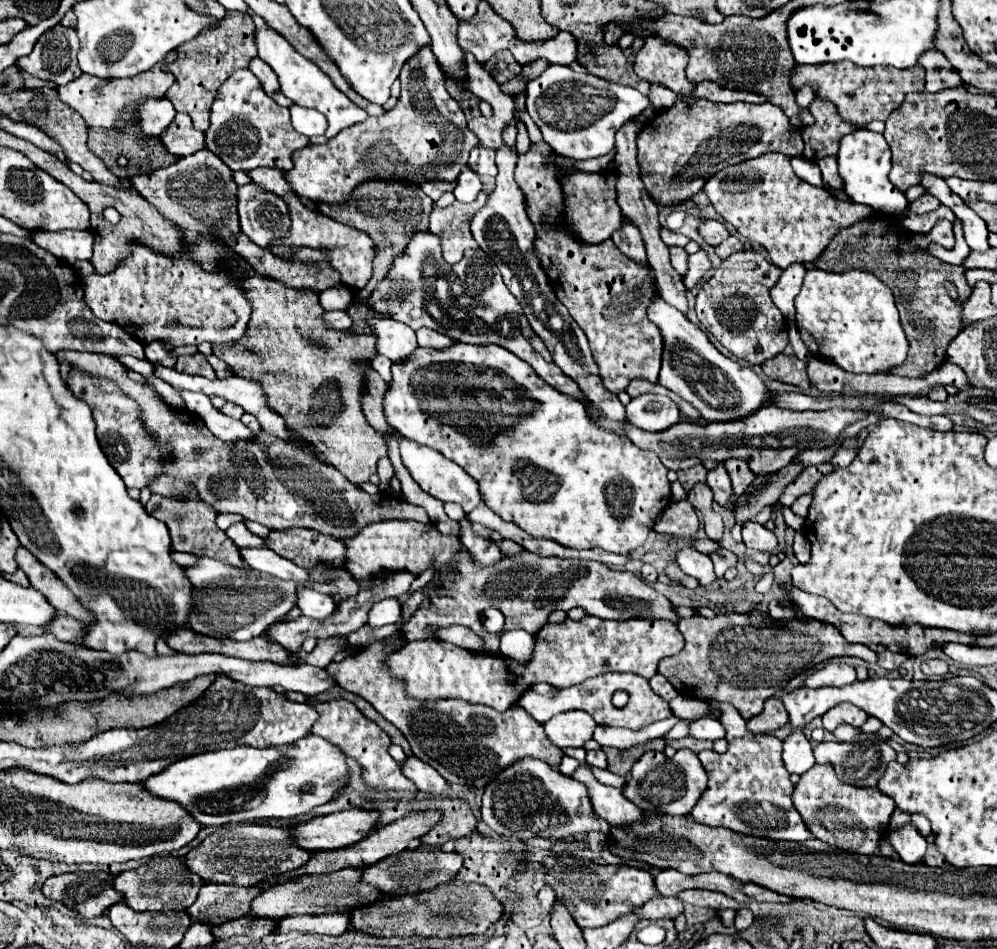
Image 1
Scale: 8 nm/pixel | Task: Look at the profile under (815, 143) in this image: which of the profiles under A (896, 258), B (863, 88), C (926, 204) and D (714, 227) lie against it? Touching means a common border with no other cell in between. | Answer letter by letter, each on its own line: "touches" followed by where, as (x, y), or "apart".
A: apart
B: touches (837, 110)
C: apart
D: apart

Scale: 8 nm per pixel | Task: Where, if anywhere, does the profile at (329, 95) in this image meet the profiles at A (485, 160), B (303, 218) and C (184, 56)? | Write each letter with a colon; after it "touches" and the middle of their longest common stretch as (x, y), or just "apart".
A: apart
B: apart
C: touches (255, 42)

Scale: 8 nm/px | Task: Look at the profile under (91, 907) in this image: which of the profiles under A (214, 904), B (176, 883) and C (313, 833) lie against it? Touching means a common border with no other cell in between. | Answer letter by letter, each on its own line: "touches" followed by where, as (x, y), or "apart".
A: apart
B: touches (117, 890)
C: apart

